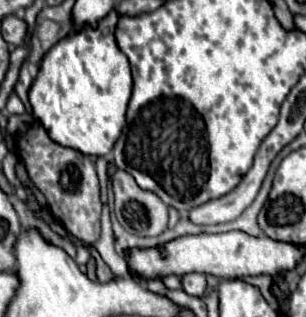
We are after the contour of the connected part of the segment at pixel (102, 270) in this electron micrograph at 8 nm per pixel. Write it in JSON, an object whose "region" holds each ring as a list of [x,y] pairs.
{"region":[[[89,249],[93,255],[95,255],[95,259],[97,259],[97,279],[101,281],[101,283],[105,283],[105,281],[111,281],[113,279],[113,273],[111,273],[111,269],[107,267],[107,263],[101,259],[101,255],[99,253],[95,253],[93,249]]]}

